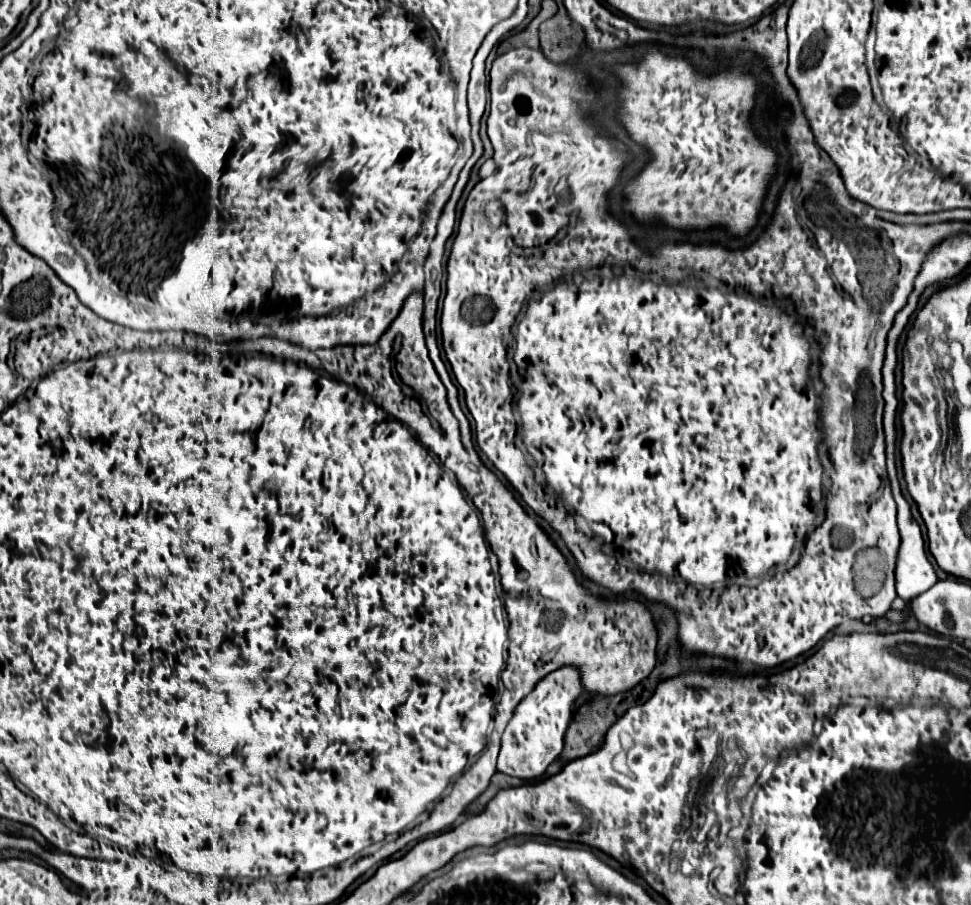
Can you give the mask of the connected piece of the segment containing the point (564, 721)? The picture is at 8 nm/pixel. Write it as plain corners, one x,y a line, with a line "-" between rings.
564,665
558,671
546,675
536,689
516,707
512,721
502,735
502,749
498,755
498,771
510,777
534,779
544,775
548,765
562,753
564,735
572,719
572,709
582,697
582,677
576,665

